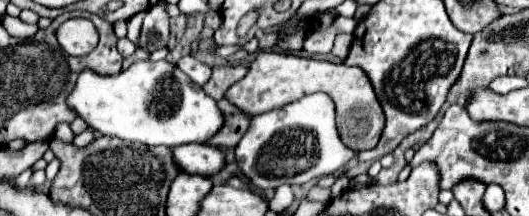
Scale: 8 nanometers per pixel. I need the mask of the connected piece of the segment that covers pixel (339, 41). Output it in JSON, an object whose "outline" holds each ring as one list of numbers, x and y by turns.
{"outline":[[339,33,337,37,335,37,335,47,332,49,333,55,337,55,339,59,343,59,343,57,347,57,347,51,349,51,349,47,351,47,351,35,347,35,347,33]]}

